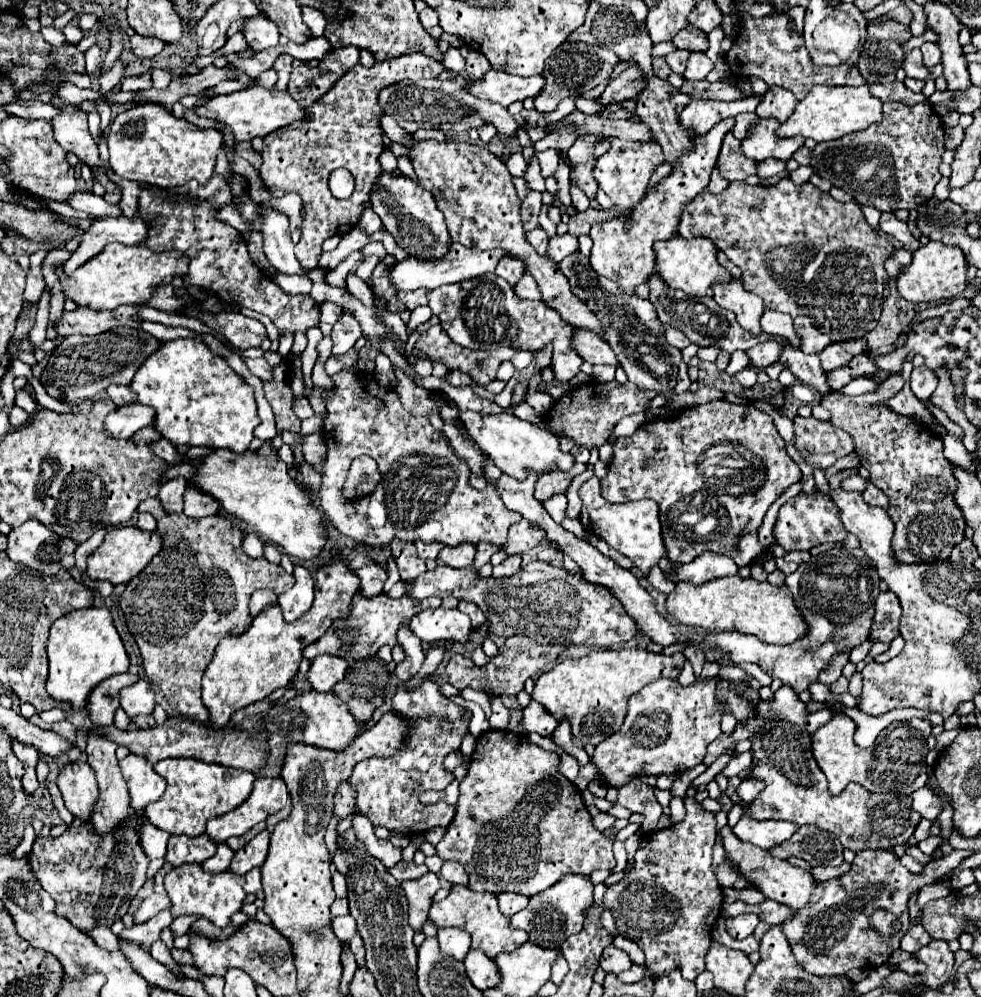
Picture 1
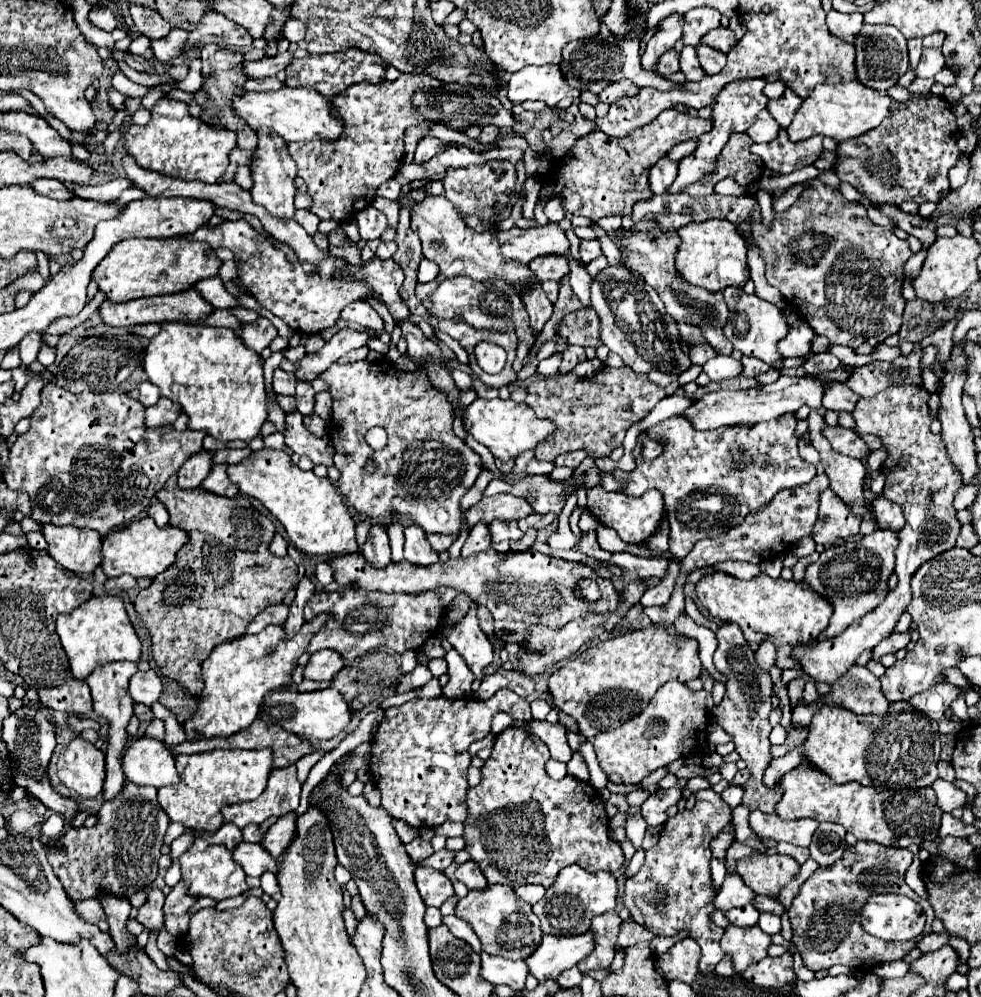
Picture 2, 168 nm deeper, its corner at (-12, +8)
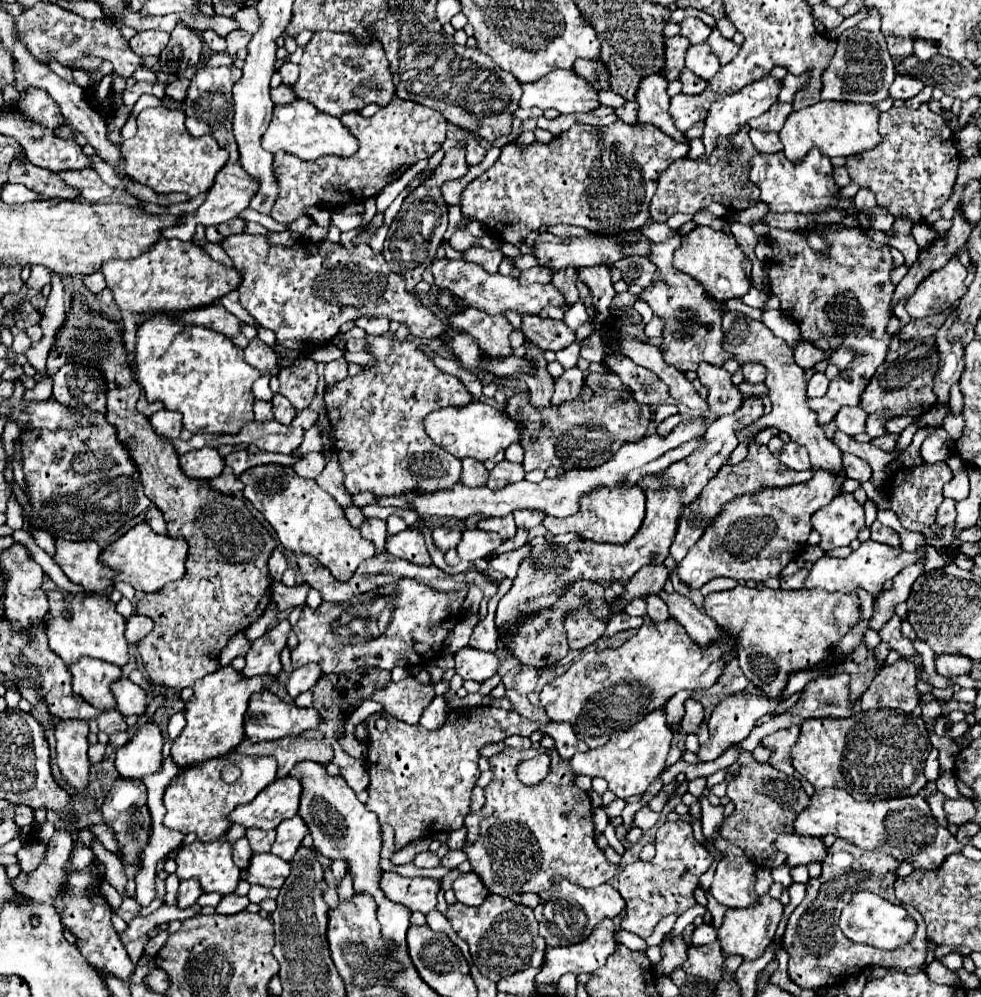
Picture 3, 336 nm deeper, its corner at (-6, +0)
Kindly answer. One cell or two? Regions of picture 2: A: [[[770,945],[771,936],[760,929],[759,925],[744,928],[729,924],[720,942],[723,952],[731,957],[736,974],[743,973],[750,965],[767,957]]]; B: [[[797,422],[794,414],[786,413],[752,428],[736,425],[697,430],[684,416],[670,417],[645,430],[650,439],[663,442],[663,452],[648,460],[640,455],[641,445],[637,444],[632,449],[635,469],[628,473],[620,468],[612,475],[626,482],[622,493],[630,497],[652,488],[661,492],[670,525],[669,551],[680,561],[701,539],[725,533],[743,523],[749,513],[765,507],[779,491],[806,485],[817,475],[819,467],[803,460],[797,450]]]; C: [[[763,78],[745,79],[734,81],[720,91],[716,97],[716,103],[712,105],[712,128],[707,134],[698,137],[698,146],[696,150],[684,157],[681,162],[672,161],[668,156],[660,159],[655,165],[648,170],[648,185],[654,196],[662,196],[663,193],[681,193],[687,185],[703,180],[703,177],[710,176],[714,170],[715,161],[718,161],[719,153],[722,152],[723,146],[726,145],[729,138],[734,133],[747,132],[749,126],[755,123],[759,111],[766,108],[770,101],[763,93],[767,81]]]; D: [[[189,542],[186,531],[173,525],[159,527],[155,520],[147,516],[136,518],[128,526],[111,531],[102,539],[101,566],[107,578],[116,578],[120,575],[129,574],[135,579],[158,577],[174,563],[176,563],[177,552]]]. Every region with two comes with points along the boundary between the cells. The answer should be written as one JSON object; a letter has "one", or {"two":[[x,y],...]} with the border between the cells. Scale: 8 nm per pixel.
{"A":"one","B":"one","C":{"two":[[678,162],[675,178],[666,189],[666,192]]},"D":"one"}

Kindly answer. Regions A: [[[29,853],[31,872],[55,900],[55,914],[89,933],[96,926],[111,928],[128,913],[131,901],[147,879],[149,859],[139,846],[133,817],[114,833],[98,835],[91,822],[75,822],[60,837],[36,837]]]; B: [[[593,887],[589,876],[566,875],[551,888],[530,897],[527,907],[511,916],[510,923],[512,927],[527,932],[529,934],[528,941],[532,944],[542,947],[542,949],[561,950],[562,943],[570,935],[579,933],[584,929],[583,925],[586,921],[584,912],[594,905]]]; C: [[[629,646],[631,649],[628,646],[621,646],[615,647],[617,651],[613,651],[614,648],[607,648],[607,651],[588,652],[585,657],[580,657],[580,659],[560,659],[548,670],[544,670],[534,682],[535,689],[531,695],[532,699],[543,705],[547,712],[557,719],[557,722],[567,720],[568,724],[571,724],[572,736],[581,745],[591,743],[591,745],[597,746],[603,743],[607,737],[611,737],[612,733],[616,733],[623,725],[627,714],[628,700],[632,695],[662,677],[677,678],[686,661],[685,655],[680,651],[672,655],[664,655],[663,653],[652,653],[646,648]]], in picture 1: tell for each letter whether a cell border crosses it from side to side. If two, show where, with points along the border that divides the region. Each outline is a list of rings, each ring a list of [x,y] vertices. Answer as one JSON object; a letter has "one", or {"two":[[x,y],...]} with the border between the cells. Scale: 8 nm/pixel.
{"A":"one","B":"one","C":"one"}

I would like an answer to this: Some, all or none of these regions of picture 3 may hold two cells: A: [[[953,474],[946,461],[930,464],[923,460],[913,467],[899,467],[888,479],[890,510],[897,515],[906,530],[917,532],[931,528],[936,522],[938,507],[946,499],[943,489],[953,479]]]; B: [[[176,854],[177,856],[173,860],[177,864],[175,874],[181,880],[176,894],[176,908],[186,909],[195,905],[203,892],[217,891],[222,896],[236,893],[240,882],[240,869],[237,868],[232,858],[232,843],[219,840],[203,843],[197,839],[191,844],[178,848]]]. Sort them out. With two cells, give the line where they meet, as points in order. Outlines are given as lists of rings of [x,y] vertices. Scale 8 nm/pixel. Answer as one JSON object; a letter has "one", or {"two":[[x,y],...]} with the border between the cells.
{"A":"one","B":{"two":[[181,882],[184,879],[194,878],[202,892]]}}

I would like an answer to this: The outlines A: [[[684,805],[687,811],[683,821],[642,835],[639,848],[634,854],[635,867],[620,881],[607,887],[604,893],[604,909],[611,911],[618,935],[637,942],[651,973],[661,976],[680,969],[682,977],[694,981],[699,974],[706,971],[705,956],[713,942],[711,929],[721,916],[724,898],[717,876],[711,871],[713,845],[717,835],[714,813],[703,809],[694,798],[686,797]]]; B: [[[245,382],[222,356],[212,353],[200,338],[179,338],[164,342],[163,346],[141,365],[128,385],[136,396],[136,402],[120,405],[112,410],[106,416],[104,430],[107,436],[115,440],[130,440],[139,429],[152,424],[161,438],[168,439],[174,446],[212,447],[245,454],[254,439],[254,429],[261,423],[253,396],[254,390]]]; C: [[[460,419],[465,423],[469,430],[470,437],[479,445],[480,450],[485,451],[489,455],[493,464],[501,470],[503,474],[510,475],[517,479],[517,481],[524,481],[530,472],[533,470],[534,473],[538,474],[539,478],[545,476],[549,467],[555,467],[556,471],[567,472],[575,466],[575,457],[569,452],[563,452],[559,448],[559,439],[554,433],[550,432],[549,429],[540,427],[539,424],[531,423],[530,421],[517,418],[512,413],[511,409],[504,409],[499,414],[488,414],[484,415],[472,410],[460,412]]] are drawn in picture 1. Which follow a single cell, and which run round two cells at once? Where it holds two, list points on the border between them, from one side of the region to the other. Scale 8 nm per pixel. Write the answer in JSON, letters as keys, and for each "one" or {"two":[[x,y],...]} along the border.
{"A":"one","B":{"two":[[136,402],[149,405],[154,410],[152,424]]},"C":"one"}

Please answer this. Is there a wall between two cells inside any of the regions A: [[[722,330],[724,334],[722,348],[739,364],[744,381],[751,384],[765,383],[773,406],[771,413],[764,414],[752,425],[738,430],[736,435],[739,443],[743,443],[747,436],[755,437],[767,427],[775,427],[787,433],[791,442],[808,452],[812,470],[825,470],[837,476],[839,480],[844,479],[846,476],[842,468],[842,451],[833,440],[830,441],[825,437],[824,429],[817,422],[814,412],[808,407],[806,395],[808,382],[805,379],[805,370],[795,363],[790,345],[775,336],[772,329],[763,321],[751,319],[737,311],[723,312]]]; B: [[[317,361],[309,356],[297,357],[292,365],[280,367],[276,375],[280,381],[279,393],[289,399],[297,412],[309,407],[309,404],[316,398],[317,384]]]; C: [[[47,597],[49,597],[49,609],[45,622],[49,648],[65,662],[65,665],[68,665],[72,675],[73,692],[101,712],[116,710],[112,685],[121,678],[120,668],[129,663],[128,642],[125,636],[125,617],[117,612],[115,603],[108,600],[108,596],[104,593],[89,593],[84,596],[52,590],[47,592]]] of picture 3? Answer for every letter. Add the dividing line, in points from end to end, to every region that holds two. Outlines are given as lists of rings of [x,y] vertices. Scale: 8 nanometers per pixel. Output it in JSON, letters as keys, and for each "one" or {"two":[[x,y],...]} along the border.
{"A":{"two":[[739,365],[745,362],[758,362],[766,370],[763,382]]},"B":"one","C":{"two":[[68,666],[87,655],[95,659],[107,660],[119,668]]}}

